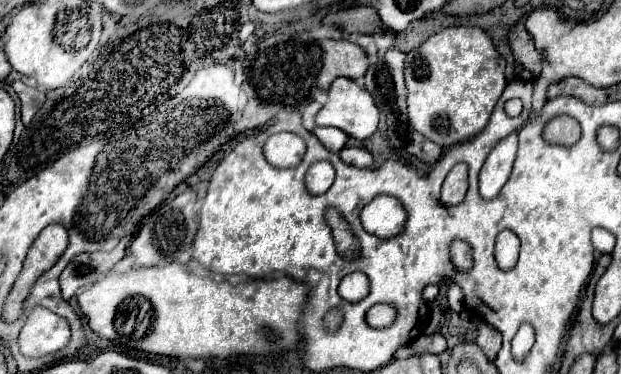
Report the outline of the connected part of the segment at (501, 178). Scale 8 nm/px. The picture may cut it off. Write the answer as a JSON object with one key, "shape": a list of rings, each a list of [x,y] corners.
{"shape":[[[517,132],[503,138],[489,154],[489,158],[485,162],[487,170],[481,170],[481,174],[479,174],[481,196],[493,198],[499,194],[499,190],[507,184],[507,180],[511,176],[515,156],[517,156]]]}

